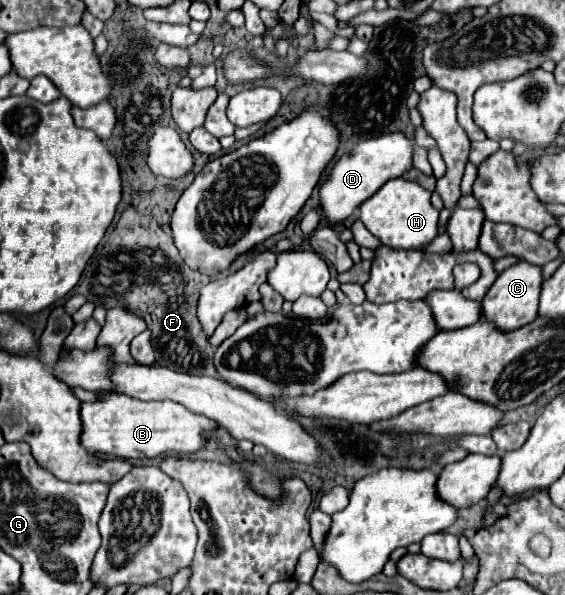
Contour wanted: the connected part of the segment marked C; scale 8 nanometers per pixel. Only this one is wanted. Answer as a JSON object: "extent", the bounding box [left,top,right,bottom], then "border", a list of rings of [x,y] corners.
{"extent":[482,262,542,330],"border":[[[516,262],[510,268],[506,268],[488,294],[482,300],[482,314],[486,320],[494,322],[500,330],[516,330],[524,324],[530,324],[538,316],[538,300],[540,300],[540,290],[542,290],[542,268],[534,266],[530,262]]]}

